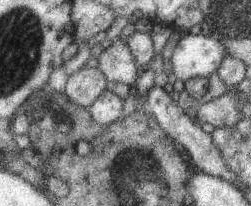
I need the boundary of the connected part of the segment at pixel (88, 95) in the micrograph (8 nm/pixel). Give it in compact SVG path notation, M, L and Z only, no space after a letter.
M82 67L68 78L64 94L88 109L107 90L108 83L107 76L99 68Z

